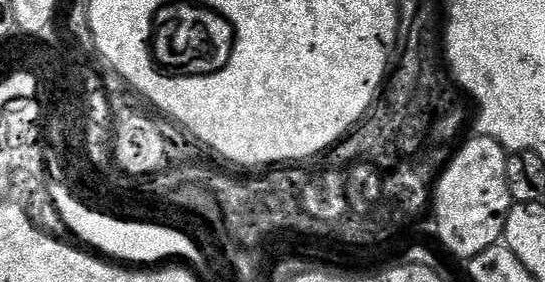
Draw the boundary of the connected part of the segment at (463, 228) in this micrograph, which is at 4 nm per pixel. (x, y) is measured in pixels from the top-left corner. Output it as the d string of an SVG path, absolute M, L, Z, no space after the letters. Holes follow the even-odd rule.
M490 137L473 138L452 154L435 185L431 213L437 216L437 237L457 257L472 259L505 236L505 220L513 196L507 187L507 150ZM437 201L437 202L436 202Z

